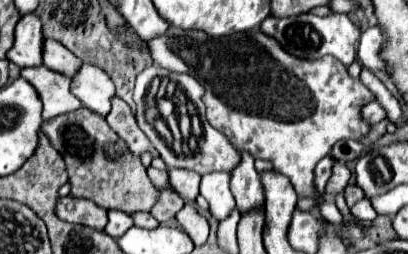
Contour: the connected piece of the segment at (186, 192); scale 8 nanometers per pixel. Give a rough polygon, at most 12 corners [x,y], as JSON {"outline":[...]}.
{"outline":[[170,170],[172,188],[186,200],[198,198],[200,176]]}

